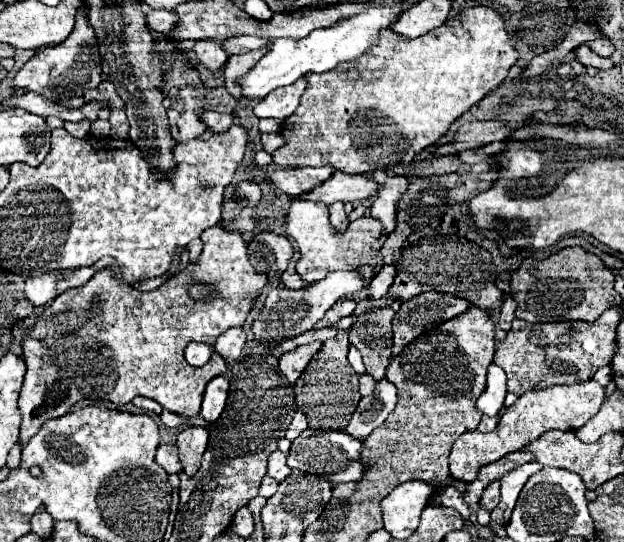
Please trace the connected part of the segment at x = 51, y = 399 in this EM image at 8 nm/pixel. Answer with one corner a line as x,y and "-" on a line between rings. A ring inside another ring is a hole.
218,224
206,230
206,242
200,260
196,264
188,264
184,272
172,276
156,290
138,292
132,286
112,278
112,272
104,268
96,272
88,284
56,296
54,302
46,306
40,316
40,320
44,320
44,338
36,340
28,336
24,340
24,362
28,366
28,372
18,400
22,412
20,444
24,446
46,420
68,414
70,408
84,398
110,400
122,406
132,402
132,398
136,396
146,396
178,416
198,416
206,384
212,378
222,376
228,370
228,364
218,352
214,352
206,366
190,366
184,358
188,342
204,342
208,346
214,346
216,338
222,332
234,326
244,326
252,310
252,298
256,294
262,294
266,284
268,278
264,274
254,272
252,264
248,262
248,244
244,242
242,234
230,232
-
192,284
214,286
214,294
206,300
194,300
188,294

